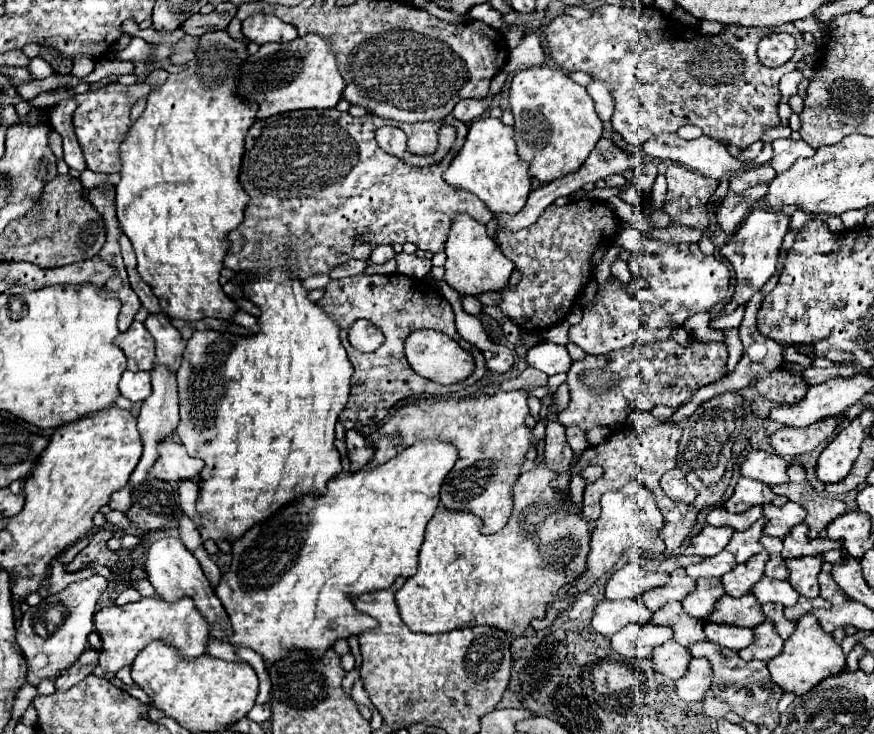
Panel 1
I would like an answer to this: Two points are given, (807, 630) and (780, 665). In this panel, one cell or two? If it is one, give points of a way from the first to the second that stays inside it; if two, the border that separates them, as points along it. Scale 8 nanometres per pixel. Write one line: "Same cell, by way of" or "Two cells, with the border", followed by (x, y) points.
Same cell, by way of (791, 660)

